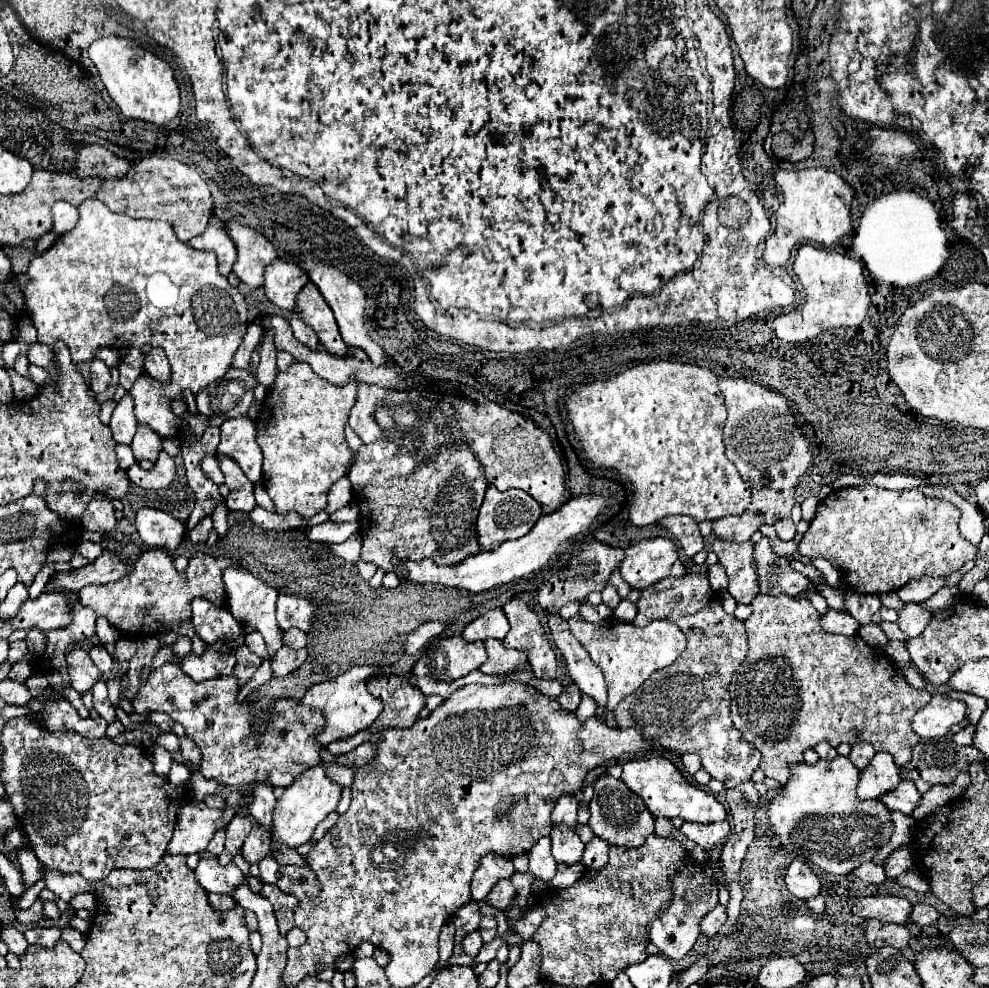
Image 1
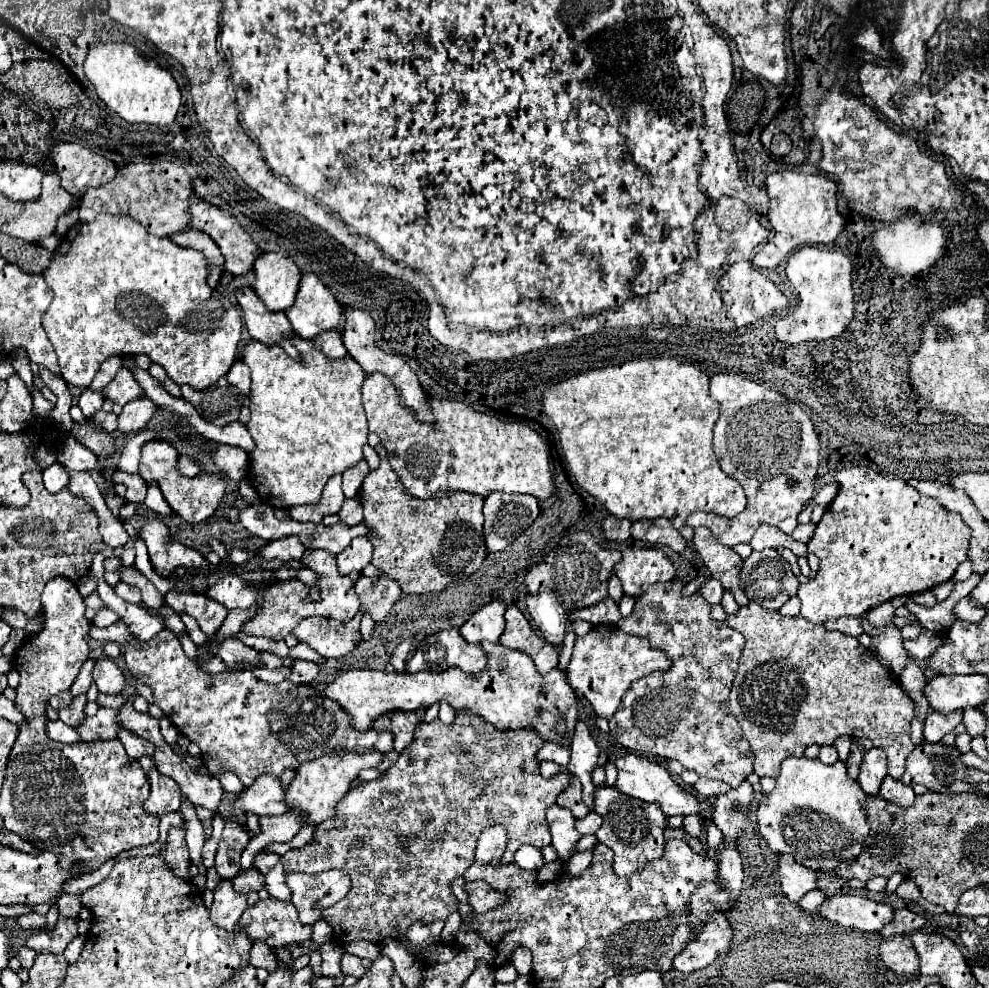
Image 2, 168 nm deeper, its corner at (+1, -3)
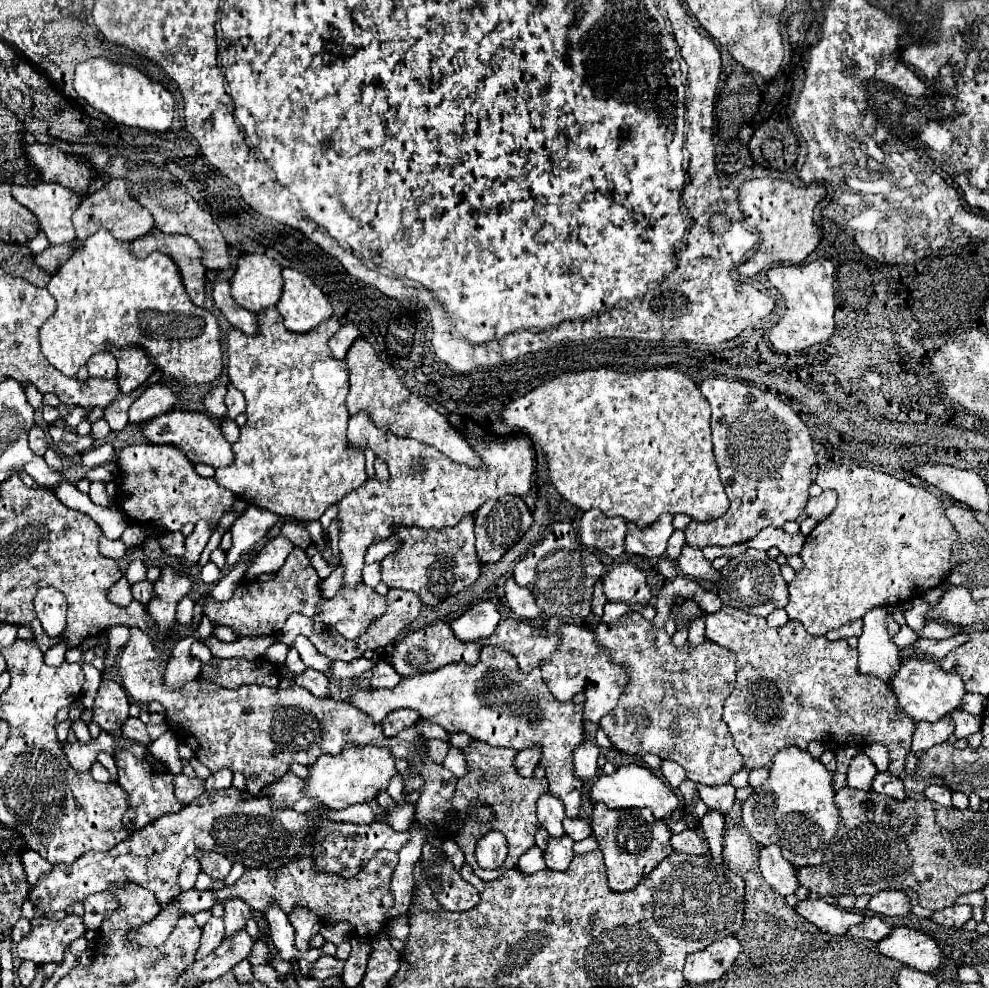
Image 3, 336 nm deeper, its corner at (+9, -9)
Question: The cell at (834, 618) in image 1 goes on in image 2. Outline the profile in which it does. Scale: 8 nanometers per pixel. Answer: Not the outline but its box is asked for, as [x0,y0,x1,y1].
[825,617,863,637]

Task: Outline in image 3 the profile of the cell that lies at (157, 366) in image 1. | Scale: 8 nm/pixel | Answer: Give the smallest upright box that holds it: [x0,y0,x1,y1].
[205,385,227,419]

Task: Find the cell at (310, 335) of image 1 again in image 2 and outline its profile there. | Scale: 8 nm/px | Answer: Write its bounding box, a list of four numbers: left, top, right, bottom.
[313,329,347,359]

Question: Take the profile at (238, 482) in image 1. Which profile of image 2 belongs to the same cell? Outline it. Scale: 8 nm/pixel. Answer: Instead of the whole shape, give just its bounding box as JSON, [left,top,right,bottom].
[211,445,249,483]

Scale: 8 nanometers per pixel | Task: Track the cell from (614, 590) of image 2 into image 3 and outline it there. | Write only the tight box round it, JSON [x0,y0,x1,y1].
[591,581,607,617]

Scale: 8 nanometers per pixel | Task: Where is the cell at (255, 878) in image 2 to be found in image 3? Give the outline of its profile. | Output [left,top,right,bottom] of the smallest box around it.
[225,899,251,939]

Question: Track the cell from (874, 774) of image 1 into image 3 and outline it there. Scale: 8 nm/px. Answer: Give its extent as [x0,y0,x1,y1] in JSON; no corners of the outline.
[847,751,877,791]

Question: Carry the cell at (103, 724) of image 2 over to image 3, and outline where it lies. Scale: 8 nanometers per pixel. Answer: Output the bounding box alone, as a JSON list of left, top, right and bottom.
[121,717,153,745]

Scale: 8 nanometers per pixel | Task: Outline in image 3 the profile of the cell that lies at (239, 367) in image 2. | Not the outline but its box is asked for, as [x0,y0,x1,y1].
[225,385,245,419]

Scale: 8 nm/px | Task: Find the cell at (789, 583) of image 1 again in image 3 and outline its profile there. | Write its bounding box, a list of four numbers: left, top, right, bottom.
[715,549,787,617]

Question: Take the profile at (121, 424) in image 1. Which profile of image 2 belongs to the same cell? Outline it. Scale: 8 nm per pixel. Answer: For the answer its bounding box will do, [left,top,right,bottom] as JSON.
[117,397,157,435]

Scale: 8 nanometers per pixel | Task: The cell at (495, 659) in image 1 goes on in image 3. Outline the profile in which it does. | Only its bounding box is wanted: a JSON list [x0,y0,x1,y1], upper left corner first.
[351,647,585,817]

